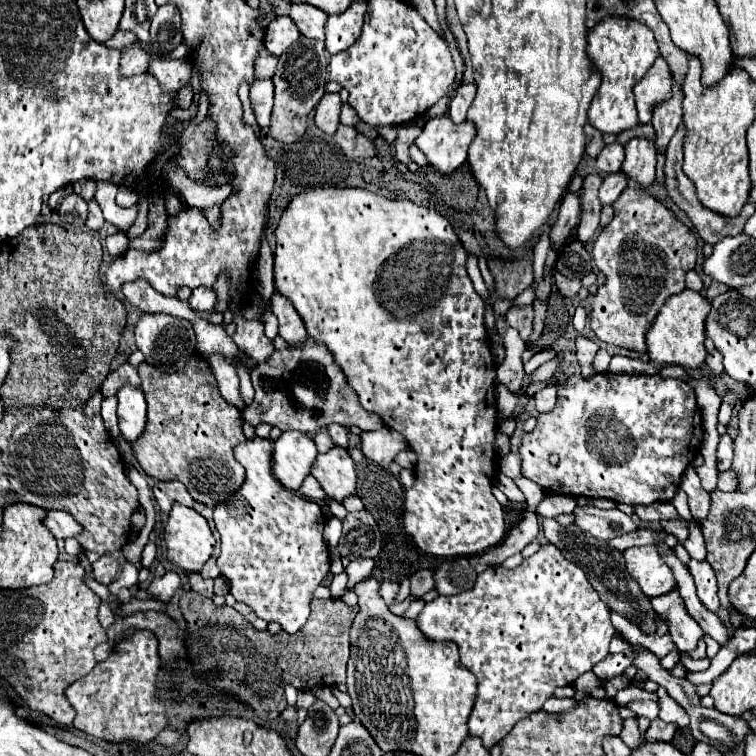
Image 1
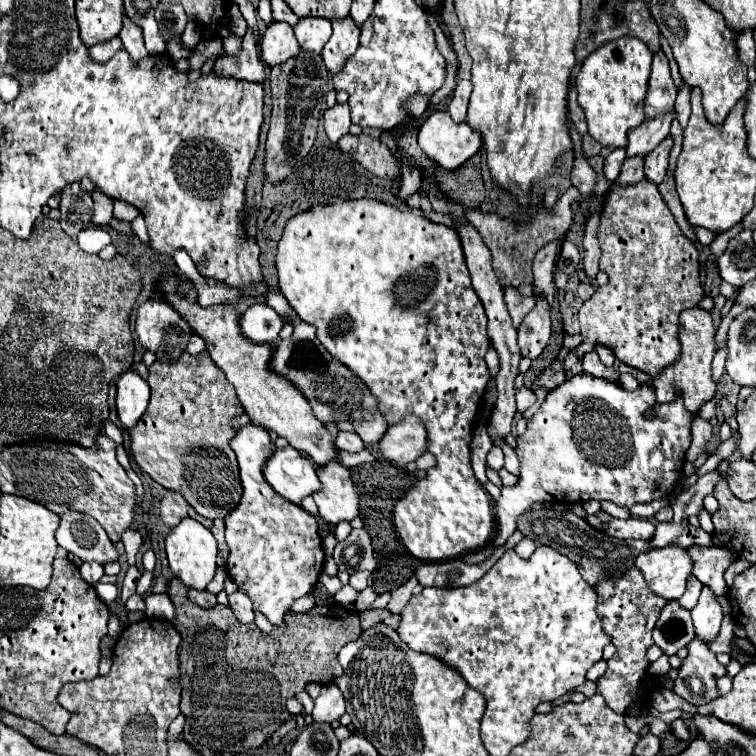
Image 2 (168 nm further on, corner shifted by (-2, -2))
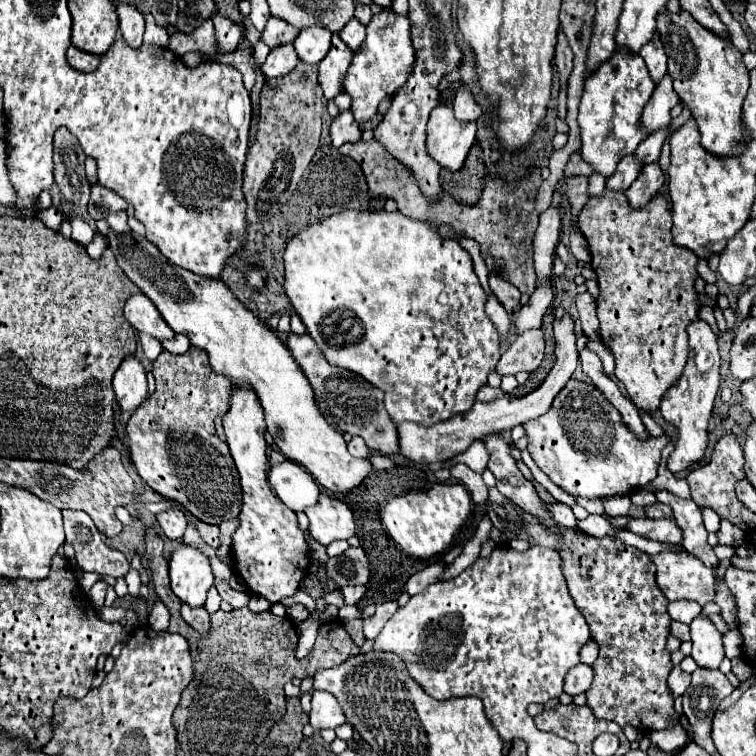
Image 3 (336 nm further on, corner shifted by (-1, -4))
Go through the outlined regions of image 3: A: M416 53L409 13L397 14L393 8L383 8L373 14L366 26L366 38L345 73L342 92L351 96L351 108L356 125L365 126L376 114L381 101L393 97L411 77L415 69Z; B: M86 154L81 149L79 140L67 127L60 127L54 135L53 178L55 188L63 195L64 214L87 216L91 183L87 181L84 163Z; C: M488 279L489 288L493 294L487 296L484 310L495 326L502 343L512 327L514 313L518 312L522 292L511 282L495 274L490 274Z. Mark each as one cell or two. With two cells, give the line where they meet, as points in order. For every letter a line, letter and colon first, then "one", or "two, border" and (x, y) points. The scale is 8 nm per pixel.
A: one
B: one
C: two, border (494, 293), (504, 309), (512, 316)

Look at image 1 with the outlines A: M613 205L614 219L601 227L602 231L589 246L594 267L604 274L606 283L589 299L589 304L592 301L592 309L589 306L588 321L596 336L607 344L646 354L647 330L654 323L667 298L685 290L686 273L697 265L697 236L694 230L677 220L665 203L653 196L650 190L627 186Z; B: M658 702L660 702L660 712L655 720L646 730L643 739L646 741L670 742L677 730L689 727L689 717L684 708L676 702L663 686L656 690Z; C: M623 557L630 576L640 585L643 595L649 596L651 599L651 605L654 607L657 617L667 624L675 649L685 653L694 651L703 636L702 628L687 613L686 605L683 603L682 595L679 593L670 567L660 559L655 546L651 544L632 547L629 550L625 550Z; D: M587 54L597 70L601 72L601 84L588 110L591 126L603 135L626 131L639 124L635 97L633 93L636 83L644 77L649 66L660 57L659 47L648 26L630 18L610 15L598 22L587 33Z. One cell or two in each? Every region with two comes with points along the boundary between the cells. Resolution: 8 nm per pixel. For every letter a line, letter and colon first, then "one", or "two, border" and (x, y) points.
A: one
B: two, border (657, 717), (669, 723), (672, 722), (679, 728)
C: two, border (676, 588), (674, 587), (666, 593), (655, 595), (651, 599)
D: one

